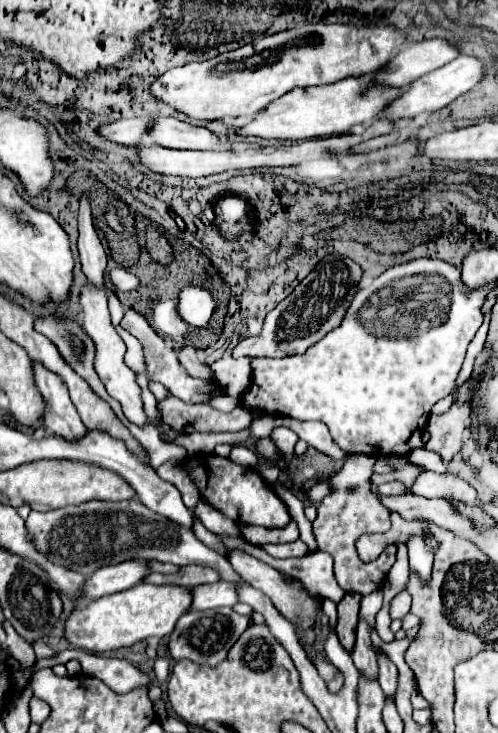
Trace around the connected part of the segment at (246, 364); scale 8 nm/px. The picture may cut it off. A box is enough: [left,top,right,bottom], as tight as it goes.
[211,357,251,397]

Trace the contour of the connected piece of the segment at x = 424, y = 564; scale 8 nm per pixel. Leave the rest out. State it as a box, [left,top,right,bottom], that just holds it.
[407,535,433,581]

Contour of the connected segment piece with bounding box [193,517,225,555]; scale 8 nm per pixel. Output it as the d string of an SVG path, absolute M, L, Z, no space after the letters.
M193 517L193 533L207 545L207 547L211 547L211 549L215 549L217 553L221 553L221 555L225 555L225 547L223 547L223 543L209 531L209 529L205 529L203 527L203 523L197 519L197 517Z

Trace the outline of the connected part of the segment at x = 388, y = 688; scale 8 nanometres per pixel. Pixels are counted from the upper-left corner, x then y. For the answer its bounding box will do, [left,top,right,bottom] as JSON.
[379,657,397,699]

